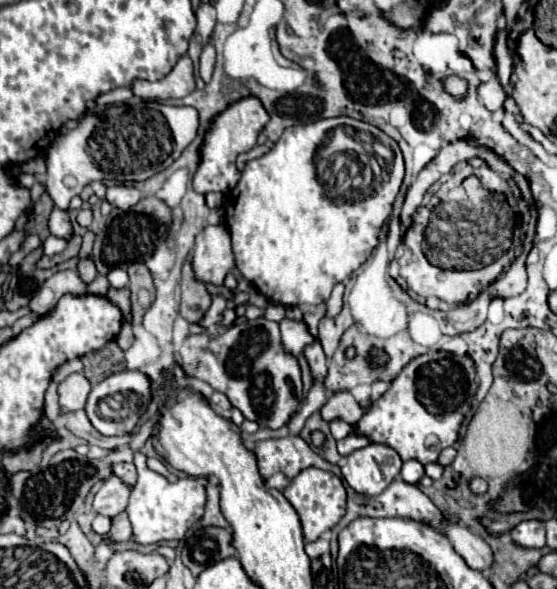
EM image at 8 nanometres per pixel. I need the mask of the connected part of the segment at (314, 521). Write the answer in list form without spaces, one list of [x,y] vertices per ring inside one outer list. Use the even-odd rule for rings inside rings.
[[[306,468],[298,476],[294,476],[290,484],[284,488],[284,496],[294,506],[294,510],[298,510],[302,522],[302,534],[306,542],[318,540],[322,532],[330,530],[334,524],[342,520],[346,510],[346,490],[342,480],[336,474],[320,468]]]

